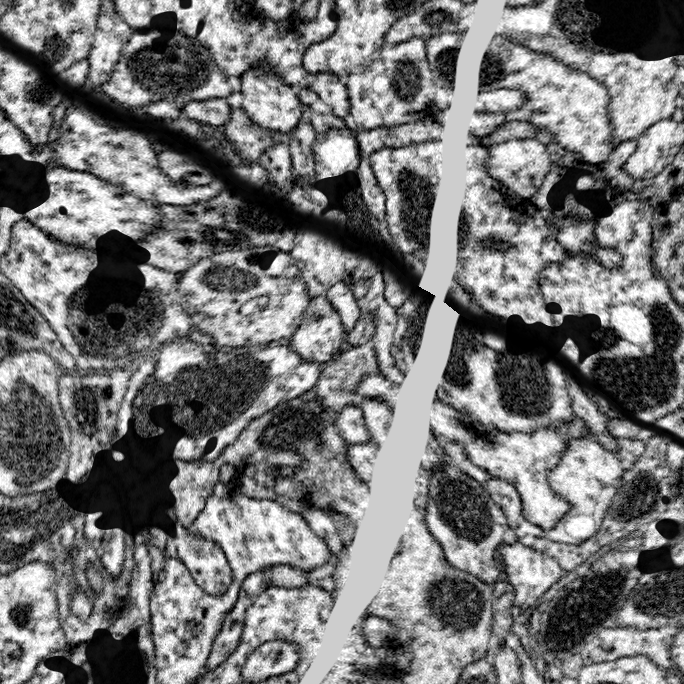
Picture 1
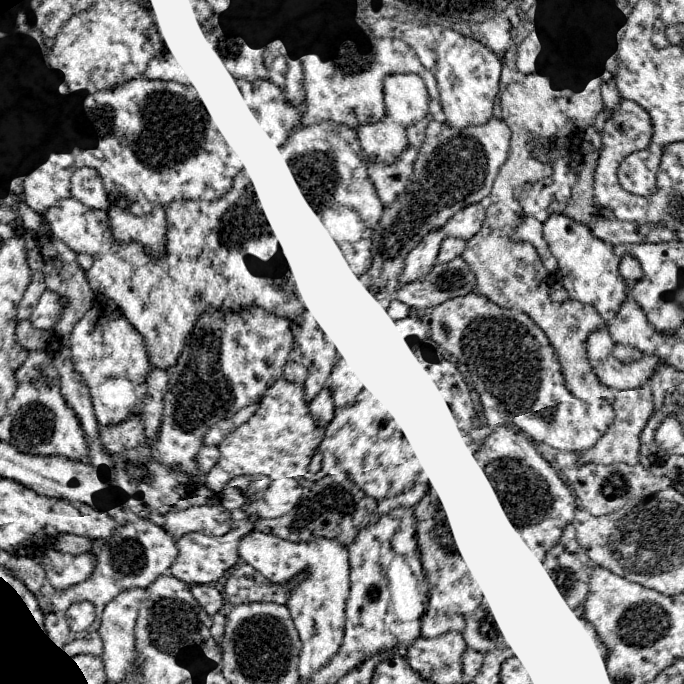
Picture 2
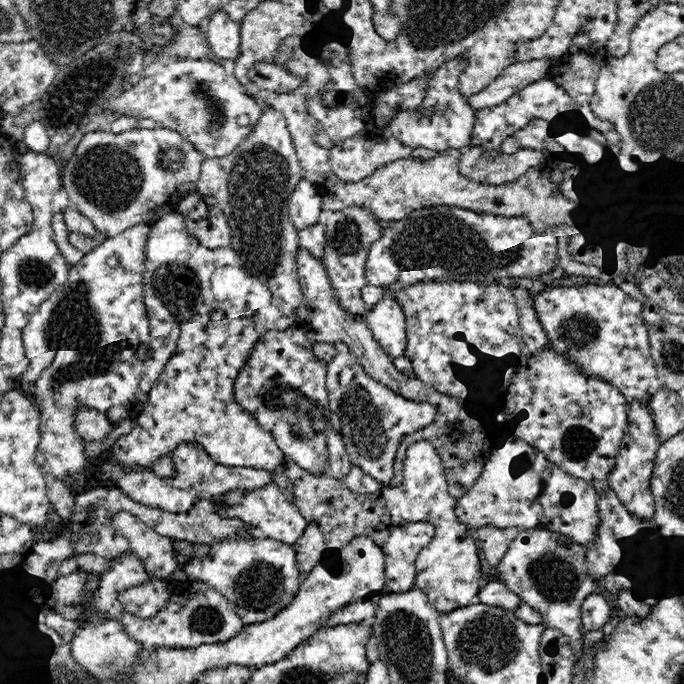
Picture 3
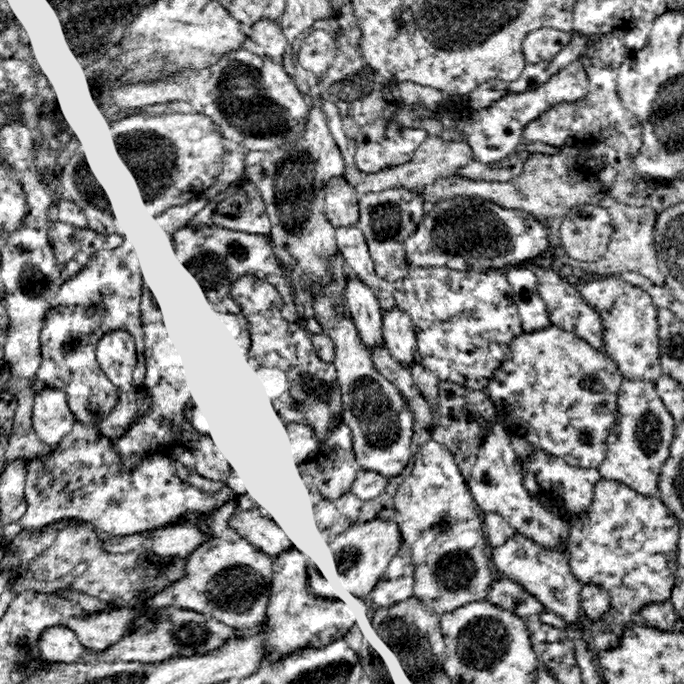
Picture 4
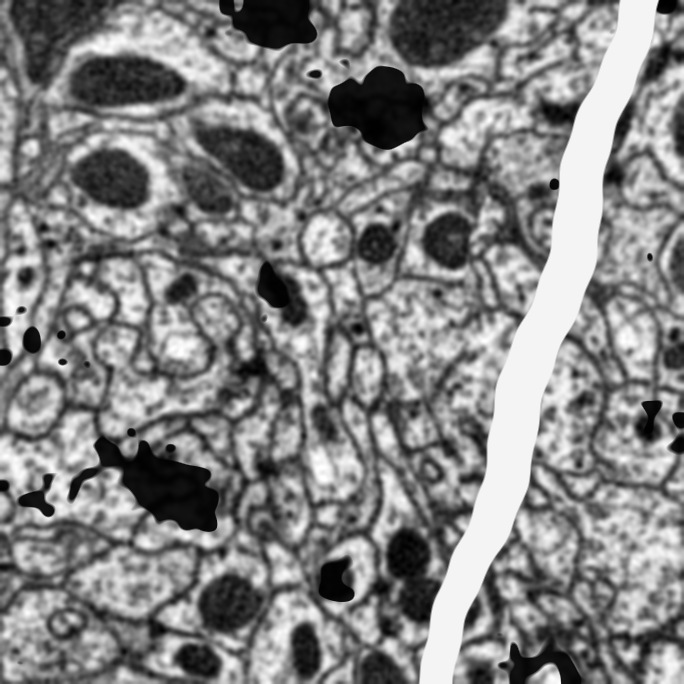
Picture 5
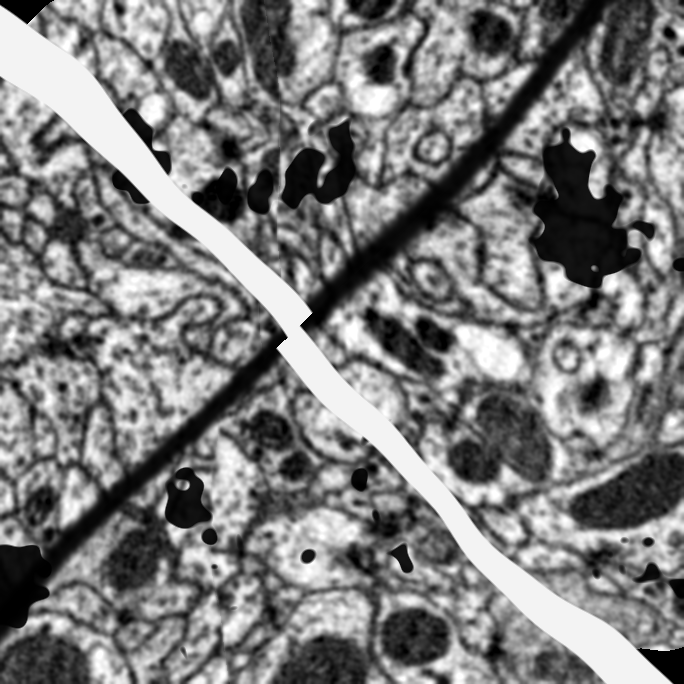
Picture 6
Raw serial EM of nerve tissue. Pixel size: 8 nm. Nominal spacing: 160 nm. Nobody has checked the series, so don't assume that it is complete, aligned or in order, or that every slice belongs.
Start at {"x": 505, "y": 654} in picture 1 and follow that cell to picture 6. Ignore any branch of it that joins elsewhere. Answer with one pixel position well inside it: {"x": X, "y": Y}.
{"x": 507, "y": 526}

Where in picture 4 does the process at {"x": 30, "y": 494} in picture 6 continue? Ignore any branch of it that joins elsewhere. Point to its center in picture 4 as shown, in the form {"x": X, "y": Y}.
{"x": 682, "y": 357}

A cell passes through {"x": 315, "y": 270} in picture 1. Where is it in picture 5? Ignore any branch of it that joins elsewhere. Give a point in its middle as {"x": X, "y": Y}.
{"x": 296, "y": 306}

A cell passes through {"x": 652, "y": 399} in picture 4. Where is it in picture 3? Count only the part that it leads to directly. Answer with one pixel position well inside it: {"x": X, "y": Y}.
{"x": 631, "y": 478}

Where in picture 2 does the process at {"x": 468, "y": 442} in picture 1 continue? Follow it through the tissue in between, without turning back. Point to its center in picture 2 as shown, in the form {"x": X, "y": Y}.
{"x": 406, "y": 97}

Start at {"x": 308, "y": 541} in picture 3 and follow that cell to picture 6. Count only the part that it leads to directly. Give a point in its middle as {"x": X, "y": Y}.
{"x": 287, "y": 45}

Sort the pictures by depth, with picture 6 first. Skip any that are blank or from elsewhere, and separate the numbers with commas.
6, 5, 4, 3, 2, 1

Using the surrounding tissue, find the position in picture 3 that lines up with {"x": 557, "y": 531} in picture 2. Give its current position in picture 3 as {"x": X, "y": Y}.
{"x": 627, "y": 322}

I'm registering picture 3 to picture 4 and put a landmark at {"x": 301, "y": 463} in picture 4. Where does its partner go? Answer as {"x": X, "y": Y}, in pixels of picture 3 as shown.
{"x": 291, "y": 474}

